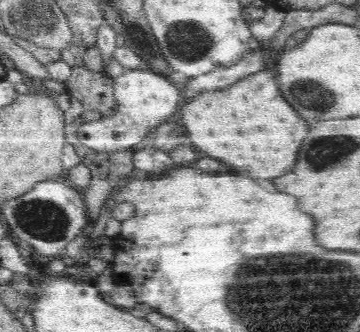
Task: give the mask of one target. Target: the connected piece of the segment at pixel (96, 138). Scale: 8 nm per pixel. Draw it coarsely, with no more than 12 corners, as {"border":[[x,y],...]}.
{"border":[[125,69],[113,80],[113,115],[78,127],[97,152],[140,149],[172,120],[170,77]]}

